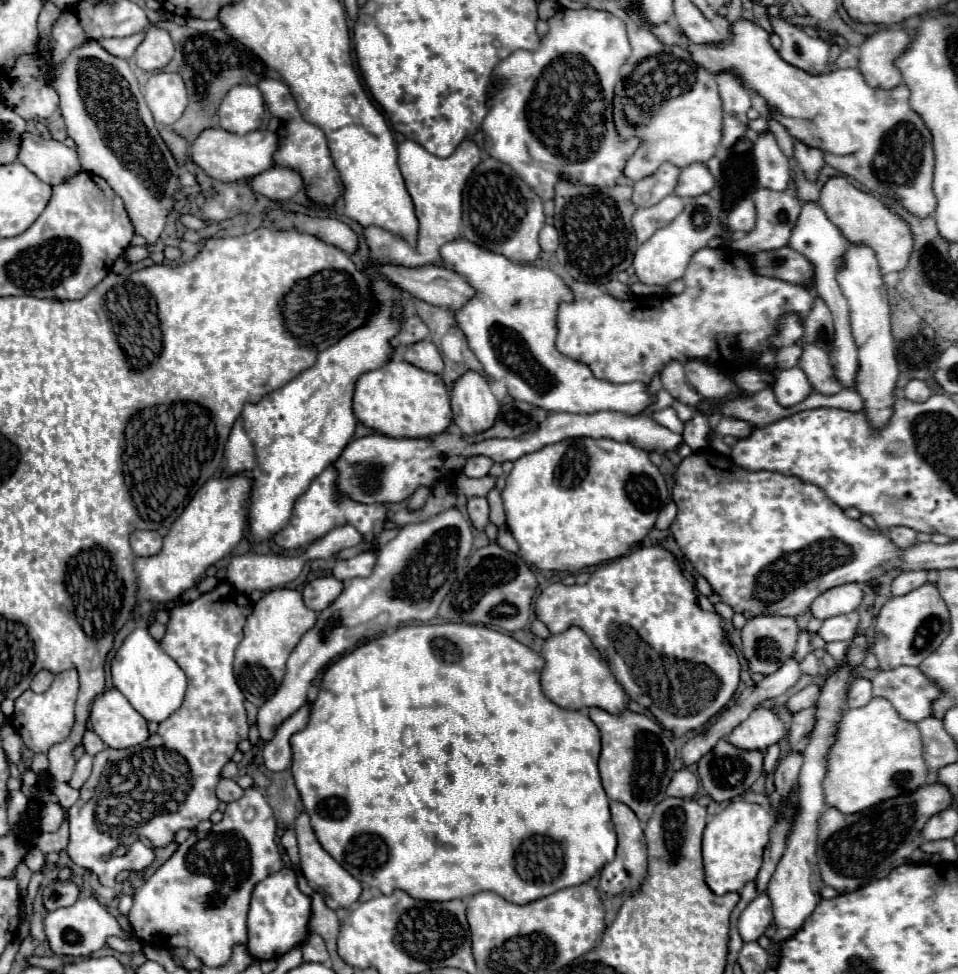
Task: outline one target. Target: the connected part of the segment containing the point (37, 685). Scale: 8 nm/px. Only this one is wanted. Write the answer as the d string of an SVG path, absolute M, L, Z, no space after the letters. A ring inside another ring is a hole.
M40 671L40 673L36 673L36 677L32 679L30 689L32 689L34 693L44 693L44 691L50 687L52 679L54 679L54 675L52 675L50 671Z

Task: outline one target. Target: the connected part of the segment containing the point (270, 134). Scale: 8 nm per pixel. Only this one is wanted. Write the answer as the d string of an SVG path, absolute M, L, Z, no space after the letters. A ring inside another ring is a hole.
M206 129L192 145L192 159L214 179L218 181L240 181L252 179L258 173L274 167L274 153L278 151L280 135L268 129L250 131L246 135L228 133L224 129Z

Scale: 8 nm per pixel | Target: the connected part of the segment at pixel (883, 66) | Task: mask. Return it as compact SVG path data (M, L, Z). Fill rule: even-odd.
M888 27L870 35L858 47L858 69L870 87L892 89L902 83L900 71L892 61L904 45L908 45L908 35L898 27Z

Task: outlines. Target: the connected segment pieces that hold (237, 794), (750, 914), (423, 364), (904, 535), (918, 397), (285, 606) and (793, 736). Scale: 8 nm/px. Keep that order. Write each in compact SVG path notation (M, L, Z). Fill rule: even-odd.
M220 779L218 787L216 787L216 797L226 803L240 799L242 793L244 793L244 789L234 779Z
M760 893L740 913L736 927L738 927L738 931L740 931L744 941L758 941L758 937L766 933L770 923L772 923L772 903L770 903L770 897L766 893Z
M418 341L410 347L406 347L402 351L402 357L408 363L412 363L424 371L430 371L430 373L442 373L442 369L444 369L442 355L432 341Z
M892 527L888 529L888 537L892 537L892 541L896 541L896 545L900 547L908 547L916 543L916 531L910 527Z
M912 379L904 389L902 389L902 395L908 397L910 401L926 401L928 397L932 397L932 391L928 389L928 385L924 381L918 381L918 379Z
M274 589L266 593L256 605L244 627L244 639L236 649L234 675L244 697L260 707L274 695L286 673L286 661L302 635L316 623L316 613L310 611L302 595L294 589Z
M812 705L808 709L802 709L800 713L794 715L792 725L790 725L790 733L788 733L792 749L804 751L804 747L808 745L808 737L812 733L814 725L816 725L816 705Z

